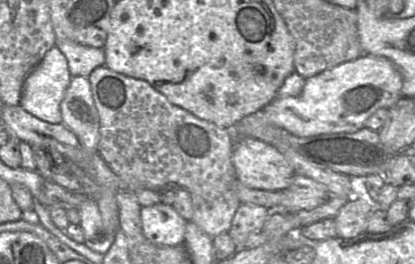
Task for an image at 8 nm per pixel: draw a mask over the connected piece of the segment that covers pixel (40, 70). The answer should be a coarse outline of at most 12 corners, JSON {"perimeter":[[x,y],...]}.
{"perimeter":[[55,45],[25,79],[19,105],[61,123],[72,75]]}

